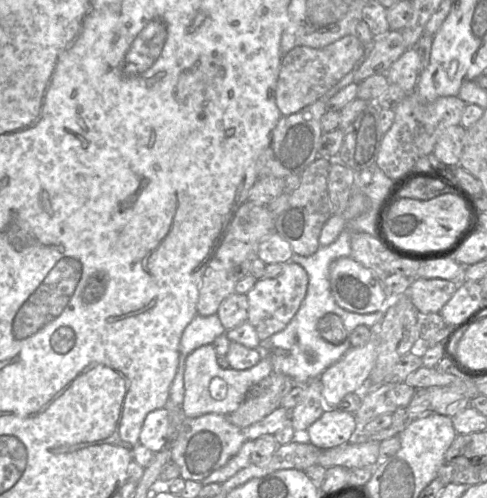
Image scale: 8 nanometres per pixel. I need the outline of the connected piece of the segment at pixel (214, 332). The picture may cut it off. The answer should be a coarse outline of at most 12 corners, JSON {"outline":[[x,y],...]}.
{"outline":[[217,314],[196,315],[180,340],[177,370],[195,349],[227,330]]}

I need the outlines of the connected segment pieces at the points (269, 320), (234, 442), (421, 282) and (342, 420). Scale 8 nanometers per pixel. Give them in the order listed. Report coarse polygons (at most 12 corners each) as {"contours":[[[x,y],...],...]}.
{"contours":[[[289,261],[246,294],[260,341],[283,330],[306,296],[308,275]],[[225,415],[186,417],[170,443],[182,479],[201,482],[245,441]],[[416,277],[407,296],[420,313],[439,313],[459,283]],[[328,408],[308,429],[330,449],[354,441],[353,413]]]}

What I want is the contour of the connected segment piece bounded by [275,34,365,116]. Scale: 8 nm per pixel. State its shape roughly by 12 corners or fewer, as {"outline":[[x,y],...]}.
{"outline":[[348,34],[284,54],[275,89],[281,114],[321,99],[365,45]]}

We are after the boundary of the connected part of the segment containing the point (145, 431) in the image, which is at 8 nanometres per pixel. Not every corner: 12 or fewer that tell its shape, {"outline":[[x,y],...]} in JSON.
{"outline":[[169,413],[147,414],[139,443],[156,453],[168,442]]}

